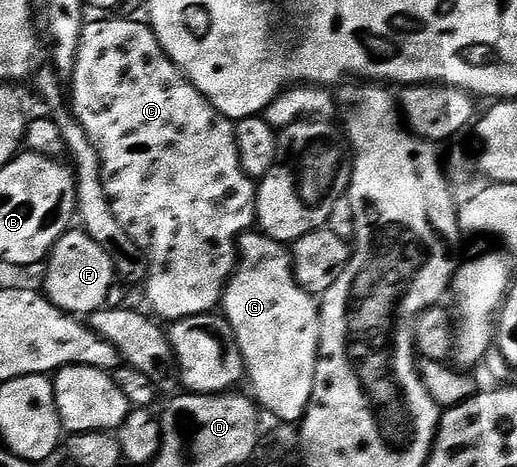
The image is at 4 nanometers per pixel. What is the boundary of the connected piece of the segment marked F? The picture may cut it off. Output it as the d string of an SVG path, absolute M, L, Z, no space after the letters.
M70 231L62 235L53 244L53 252L49 254L44 269L45 296L55 307L70 315L88 315L106 308L108 301L105 300L113 289L113 281L118 280L107 251L103 251L103 247L99 247L99 243L95 243L95 239L88 237L84 231Z

